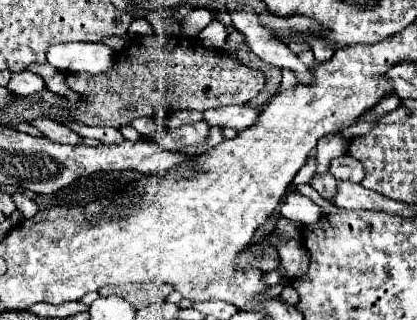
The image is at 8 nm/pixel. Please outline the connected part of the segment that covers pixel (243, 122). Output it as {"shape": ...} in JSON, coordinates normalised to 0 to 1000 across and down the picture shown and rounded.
{"shape":[[[544,334],[544,341],[501,341],[487,353],[492,378],[511,397],[554,397],[564,409],[612,391],[612,372],[626,359],[626,334]]]}

